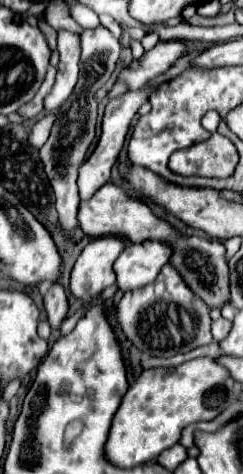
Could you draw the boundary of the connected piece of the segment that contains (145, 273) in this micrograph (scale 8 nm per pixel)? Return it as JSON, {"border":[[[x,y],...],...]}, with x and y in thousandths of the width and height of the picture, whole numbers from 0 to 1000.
{"border":[[[675,506],[535,511],[469,553],[502,616],[601,603],[642,591],[658,570],[708,549],[708,519]]]}

